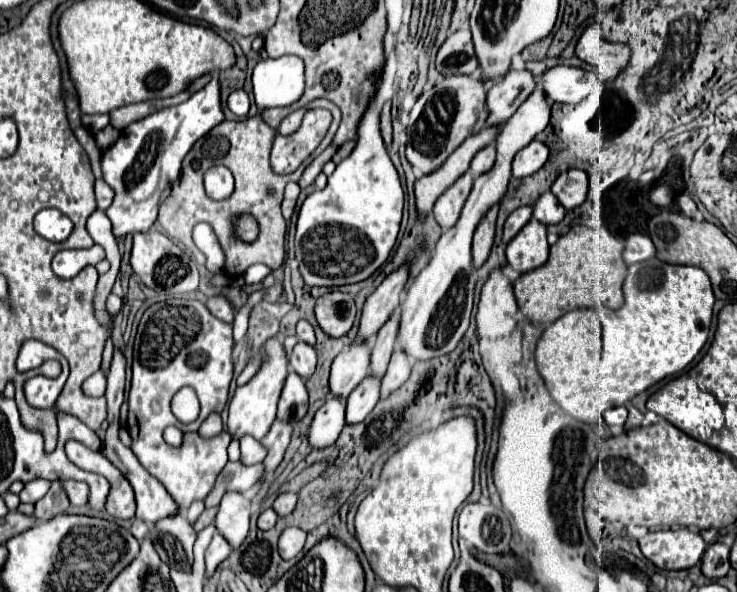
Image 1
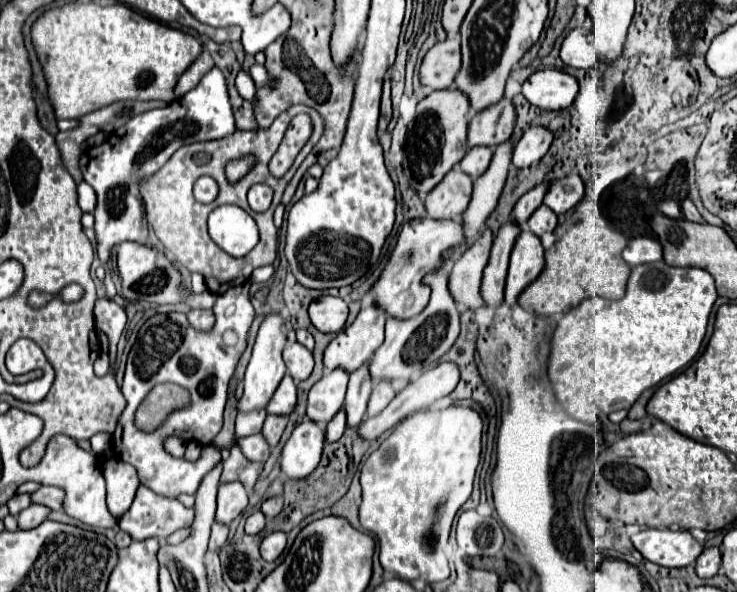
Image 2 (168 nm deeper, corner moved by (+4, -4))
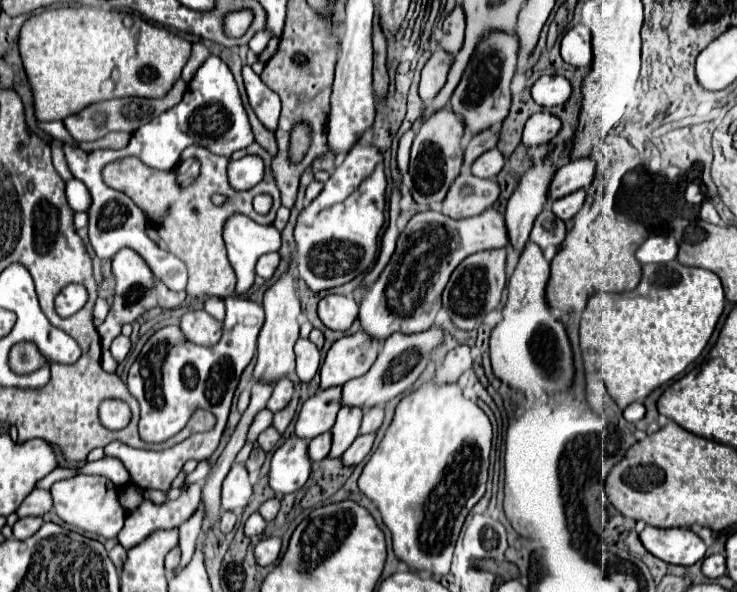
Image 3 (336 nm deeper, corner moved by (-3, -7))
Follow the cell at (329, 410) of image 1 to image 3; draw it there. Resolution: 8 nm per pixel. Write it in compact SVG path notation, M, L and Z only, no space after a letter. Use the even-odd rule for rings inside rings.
M291 436L281 448L275 450L269 472L269 486L285 496L291 494L309 480L311 476L311 458L309 442L299 436Z

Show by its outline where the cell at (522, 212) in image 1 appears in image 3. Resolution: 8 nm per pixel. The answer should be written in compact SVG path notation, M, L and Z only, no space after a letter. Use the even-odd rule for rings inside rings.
M581 158L581 160L573 160L565 166L561 166L559 170L555 170L555 176L551 180L551 190L547 192L549 200L557 200L563 198L579 188L589 188L589 184L593 182L593 174L595 174L595 160L593 158Z

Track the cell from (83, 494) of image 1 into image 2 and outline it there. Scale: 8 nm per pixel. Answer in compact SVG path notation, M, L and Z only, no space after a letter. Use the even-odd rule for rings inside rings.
M40 487L36 493L30 495L30 501L32 503L40 503L52 511L58 511L62 509L62 499L64 499L64 491L58 489L58 487Z

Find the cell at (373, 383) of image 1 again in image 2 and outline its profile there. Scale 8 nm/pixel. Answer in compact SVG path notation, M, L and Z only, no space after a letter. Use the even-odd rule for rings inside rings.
M338 411L332 421L326 425L326 443L334 443L342 437L346 431L346 421L344 421L344 411Z

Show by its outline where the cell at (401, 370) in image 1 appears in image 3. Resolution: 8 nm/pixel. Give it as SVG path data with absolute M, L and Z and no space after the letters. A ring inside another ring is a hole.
M383 406L367 408L365 416L363 416L363 424L361 424L361 434L375 432L383 424L383 418L385 418L385 408Z

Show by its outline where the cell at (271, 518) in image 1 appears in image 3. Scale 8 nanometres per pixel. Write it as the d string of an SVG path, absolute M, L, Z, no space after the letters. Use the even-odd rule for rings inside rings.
M251 514L249 520L245 522L245 534L247 536L259 536L259 534L263 534L265 526L267 526L267 522L263 520L261 514Z

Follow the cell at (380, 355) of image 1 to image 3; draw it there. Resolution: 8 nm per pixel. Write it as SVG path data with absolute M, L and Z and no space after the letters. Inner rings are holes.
M343 406L339 410L337 422L331 428L331 432L333 432L333 446L329 452L331 458L341 456L351 446L351 442L359 436L361 420L363 420L363 410L357 406Z

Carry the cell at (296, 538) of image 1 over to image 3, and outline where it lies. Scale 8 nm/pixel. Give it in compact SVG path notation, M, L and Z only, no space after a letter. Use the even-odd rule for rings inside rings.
M263 538L255 546L257 564L261 564L261 566L273 564L279 558L279 552L281 552L281 538Z

